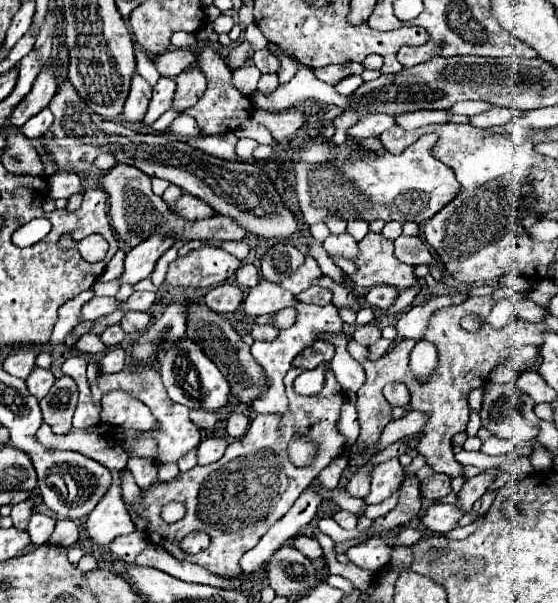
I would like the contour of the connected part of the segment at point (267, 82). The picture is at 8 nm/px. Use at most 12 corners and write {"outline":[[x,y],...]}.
{"outline":[[262,75],[256,91],[270,95],[278,87],[278,75]]}

